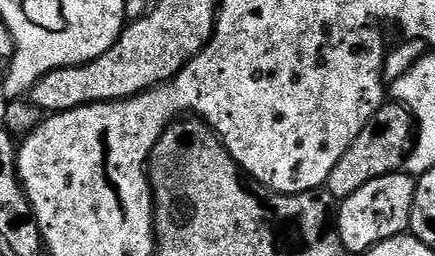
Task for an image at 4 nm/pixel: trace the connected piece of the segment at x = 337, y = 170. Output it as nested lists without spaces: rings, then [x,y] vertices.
[[[396,101],[383,103],[332,169],[325,189],[333,195],[334,200],[340,201],[361,189],[368,181],[396,174],[406,162],[414,129],[415,120],[406,105]]]

